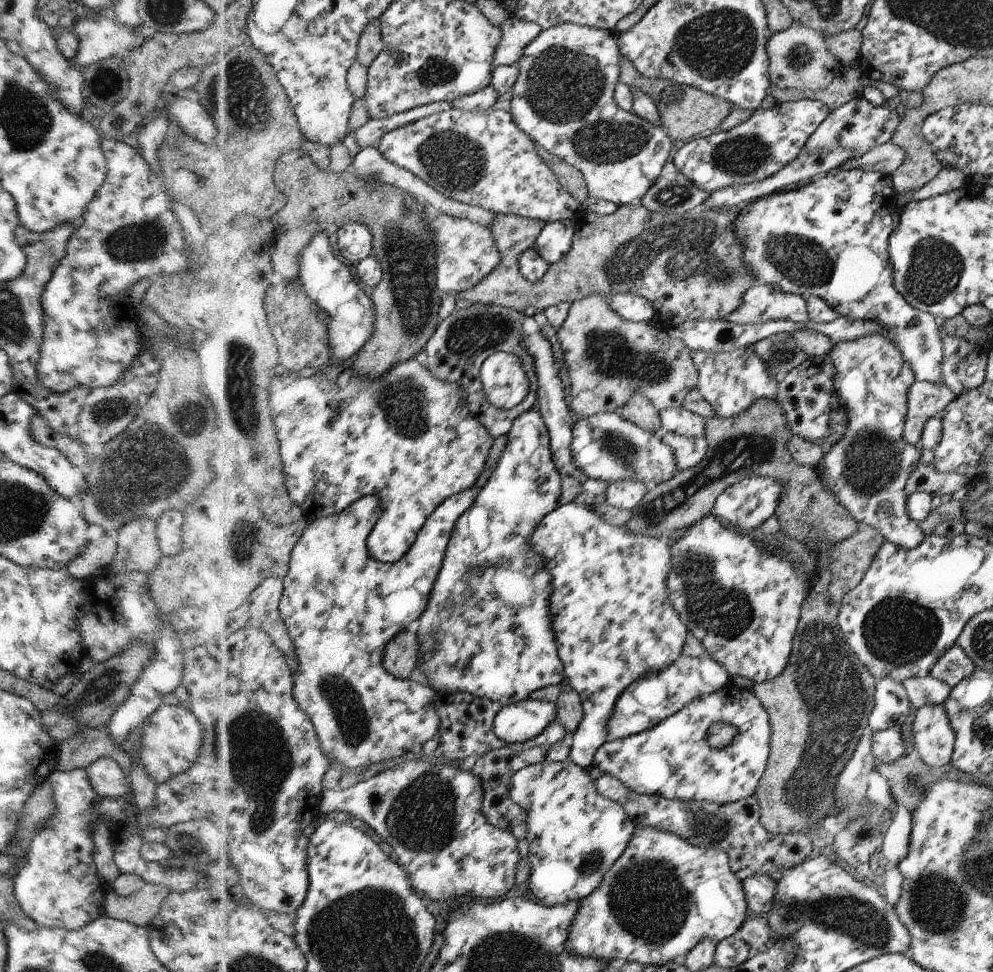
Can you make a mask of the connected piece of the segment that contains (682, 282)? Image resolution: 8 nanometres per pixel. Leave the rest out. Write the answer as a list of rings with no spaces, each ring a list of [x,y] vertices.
[[[640,202],[619,206],[609,215],[581,211],[572,218],[576,225],[572,248],[558,264],[549,265],[544,277],[533,283],[522,276],[518,260],[523,252],[533,248],[546,224],[539,219],[497,214],[490,230],[500,253],[500,264],[472,289],[458,294],[458,298],[470,304],[496,305],[524,311],[528,306],[542,310],[560,302],[581,301],[590,295],[632,293],[649,299],[667,328],[691,320],[725,319],[741,305],[744,294],[754,285],[753,271],[749,270],[749,263],[744,258],[745,246],[742,246],[733,230],[742,207],[738,205],[725,211],[696,207],[683,217],[670,219],[668,224],[665,215],[650,212]]]

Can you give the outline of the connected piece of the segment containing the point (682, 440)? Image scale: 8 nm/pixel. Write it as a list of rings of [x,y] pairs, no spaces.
[[[662,431],[665,443],[674,451],[678,472],[688,470],[704,460],[709,441],[704,437],[689,437],[672,431]]]

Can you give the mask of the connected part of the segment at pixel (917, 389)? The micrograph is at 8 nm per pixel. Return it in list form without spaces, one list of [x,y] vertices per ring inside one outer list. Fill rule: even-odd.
[[[915,381],[909,389],[909,412],[905,422],[905,440],[915,445],[922,436],[929,418],[944,413],[945,406],[954,399],[953,390],[944,383]]]

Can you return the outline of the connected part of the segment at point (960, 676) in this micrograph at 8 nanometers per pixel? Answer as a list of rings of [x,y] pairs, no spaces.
[[[956,644],[933,666],[930,675],[945,682],[952,690],[974,672],[976,672],[976,664],[973,659]]]

